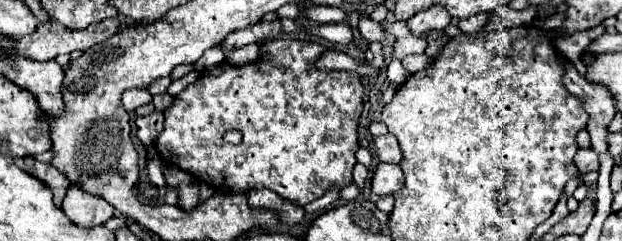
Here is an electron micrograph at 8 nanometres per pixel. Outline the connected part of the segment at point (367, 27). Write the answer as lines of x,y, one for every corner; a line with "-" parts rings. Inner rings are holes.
360,16
358,30
368,42
382,42
382,38
384,38
382,26
378,22
374,22
372,18
368,18
368,16

